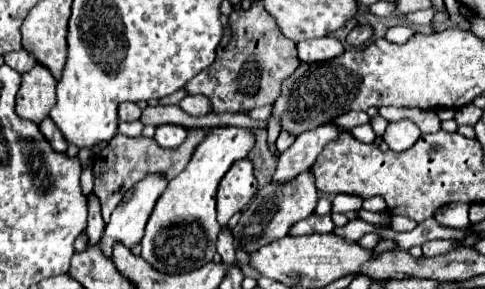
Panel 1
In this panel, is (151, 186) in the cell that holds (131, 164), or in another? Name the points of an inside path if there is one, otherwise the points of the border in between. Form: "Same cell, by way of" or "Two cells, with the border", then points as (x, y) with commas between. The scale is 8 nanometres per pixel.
Two cells, with the border (105, 224), (110, 222), (114, 209), (120, 204), (124, 195), (129, 190), (132, 190), (134, 185), (145, 179), (147, 174), (161, 175), (169, 182)

